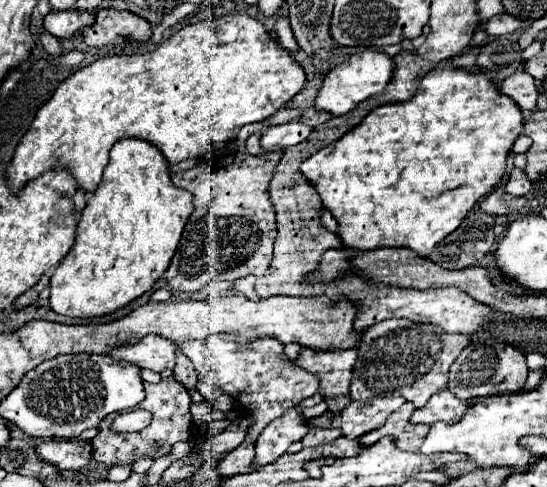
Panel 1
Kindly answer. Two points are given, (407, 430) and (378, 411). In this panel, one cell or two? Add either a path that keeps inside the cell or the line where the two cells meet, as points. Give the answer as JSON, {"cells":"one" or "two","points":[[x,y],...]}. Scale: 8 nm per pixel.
{"cells":"two","points":[[357,439],[373,430],[381,428],[383,424],[386,424],[387,418],[393,412],[396,412],[406,401]]}

